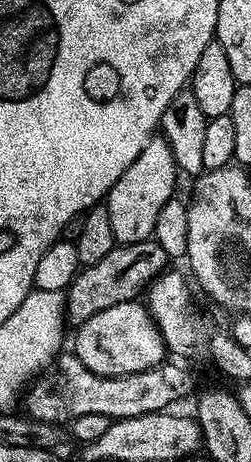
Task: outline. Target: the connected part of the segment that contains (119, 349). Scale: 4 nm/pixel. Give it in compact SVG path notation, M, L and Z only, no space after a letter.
M138 301L112 305L112 309L96 313L96 317L88 317L77 331L72 353L97 375L140 373L159 366L168 355L160 329L150 315L150 308Z

